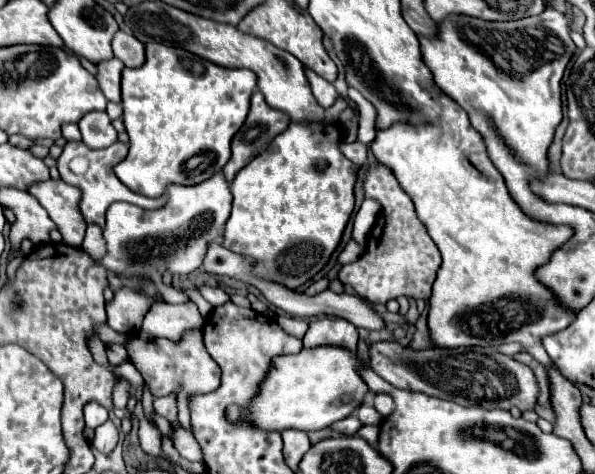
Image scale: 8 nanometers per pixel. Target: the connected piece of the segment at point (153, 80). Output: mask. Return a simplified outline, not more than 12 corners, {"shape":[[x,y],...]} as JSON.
{"shape":[[146,44],[122,72],[120,182],[218,174],[256,74]]}

